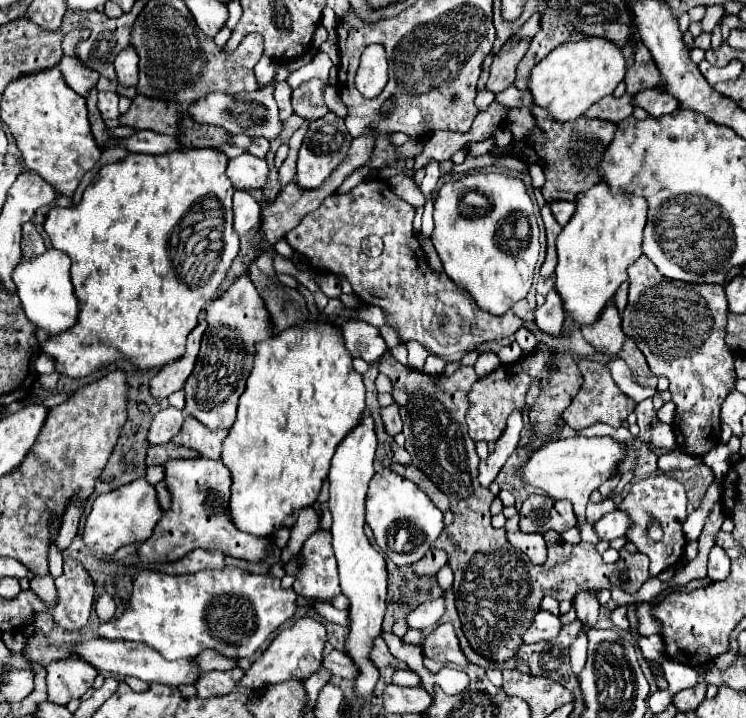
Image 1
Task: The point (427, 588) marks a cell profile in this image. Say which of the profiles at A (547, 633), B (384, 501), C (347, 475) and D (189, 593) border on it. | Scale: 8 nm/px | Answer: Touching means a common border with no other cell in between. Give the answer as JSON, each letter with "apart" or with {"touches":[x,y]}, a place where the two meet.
{"A":"apart","B":{"touches":[397,564]},"C":{"touches":[386,593]},"D":"apart"}

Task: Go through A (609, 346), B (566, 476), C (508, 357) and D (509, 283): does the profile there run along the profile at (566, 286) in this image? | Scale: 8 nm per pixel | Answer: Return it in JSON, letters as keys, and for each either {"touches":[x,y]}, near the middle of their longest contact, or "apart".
{"A":{"touches":[598,317]},"B":"apart","C":"apart","D":"apart"}

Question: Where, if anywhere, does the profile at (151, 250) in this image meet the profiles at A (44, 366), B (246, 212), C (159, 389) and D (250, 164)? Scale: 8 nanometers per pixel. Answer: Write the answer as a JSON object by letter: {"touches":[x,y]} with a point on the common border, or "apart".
{"A":{"touches":[51,357]},"B":{"touches":[232,215]},"C":{"touches":[185,346]},"D":{"touches":[228,176]}}

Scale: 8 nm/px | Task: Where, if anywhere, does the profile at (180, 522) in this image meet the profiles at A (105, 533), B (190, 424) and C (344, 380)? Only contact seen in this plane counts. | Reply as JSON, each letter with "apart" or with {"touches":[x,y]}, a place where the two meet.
{"A":{"touches":[154,529]},"B":{"touches":[208,458]},"C":{"touches":[227,506]}}

